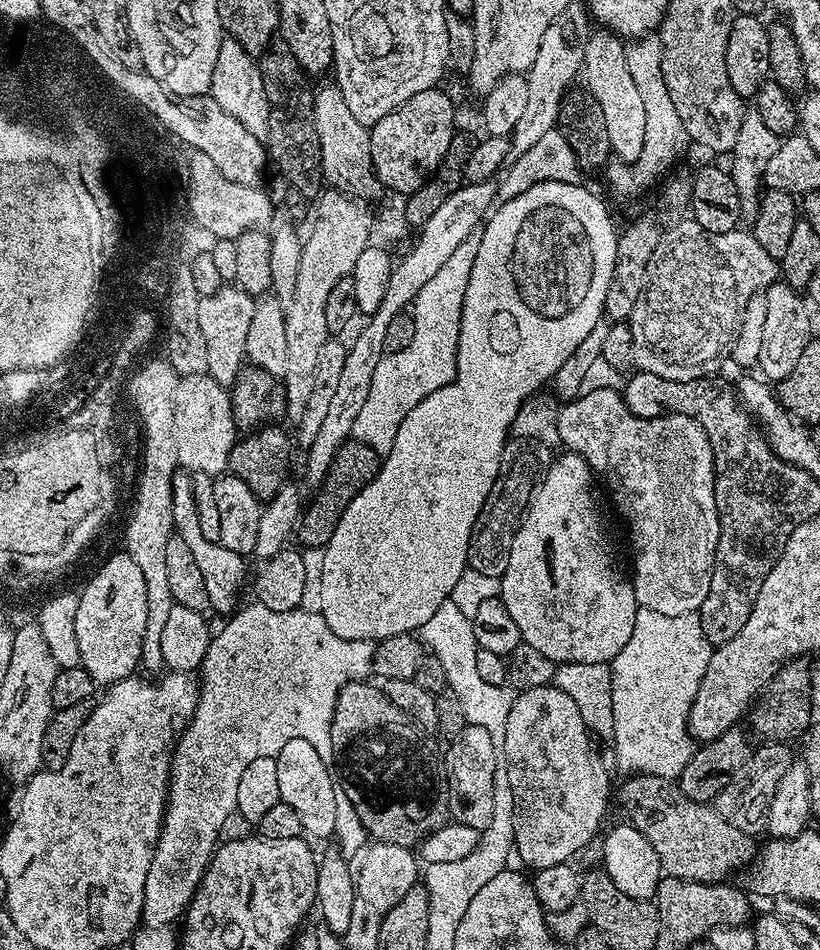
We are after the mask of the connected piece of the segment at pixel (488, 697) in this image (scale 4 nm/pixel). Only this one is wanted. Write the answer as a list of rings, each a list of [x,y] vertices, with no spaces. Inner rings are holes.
[[[449,598],[438,606],[433,617],[423,624],[418,634],[421,643],[442,662],[448,688],[458,695],[467,723],[482,726],[497,742],[502,742],[505,738],[506,722],[508,722],[514,694],[509,691],[510,688],[507,685],[491,686],[490,682],[485,682],[479,677],[478,646],[471,617],[463,614],[462,610]]]

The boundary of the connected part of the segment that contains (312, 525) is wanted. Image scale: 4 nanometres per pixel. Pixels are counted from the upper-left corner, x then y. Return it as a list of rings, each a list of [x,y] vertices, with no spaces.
[[[355,438],[349,439],[337,449],[328,475],[319,485],[318,491],[320,493],[317,494],[316,501],[312,505],[309,503],[303,509],[302,519],[298,525],[298,536],[301,536],[308,544],[327,546],[338,526],[340,515],[344,513],[346,506],[350,506],[354,497],[378,475],[381,463],[381,453],[375,452],[370,446],[366,446],[361,440]]]

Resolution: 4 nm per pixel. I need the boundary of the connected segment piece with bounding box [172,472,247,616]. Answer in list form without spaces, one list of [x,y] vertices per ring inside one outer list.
[[[178,472],[172,479],[172,513],[174,514],[173,529],[179,539],[186,542],[190,552],[194,554],[194,560],[201,571],[202,579],[209,591],[210,602],[213,611],[218,614],[233,615],[239,607],[240,592],[246,580],[245,557],[240,556],[232,550],[205,538],[200,525],[197,501],[195,500],[193,477],[186,472]]]

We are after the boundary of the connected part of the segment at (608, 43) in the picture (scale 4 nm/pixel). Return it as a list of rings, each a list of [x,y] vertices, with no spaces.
[[[596,30],[588,37],[582,80],[588,83],[585,84],[586,91],[596,99],[598,106],[602,106],[602,118],[606,121],[606,135],[610,137],[612,156],[620,162],[638,159],[645,141],[645,107],[630,78],[625,41],[615,32]]]

